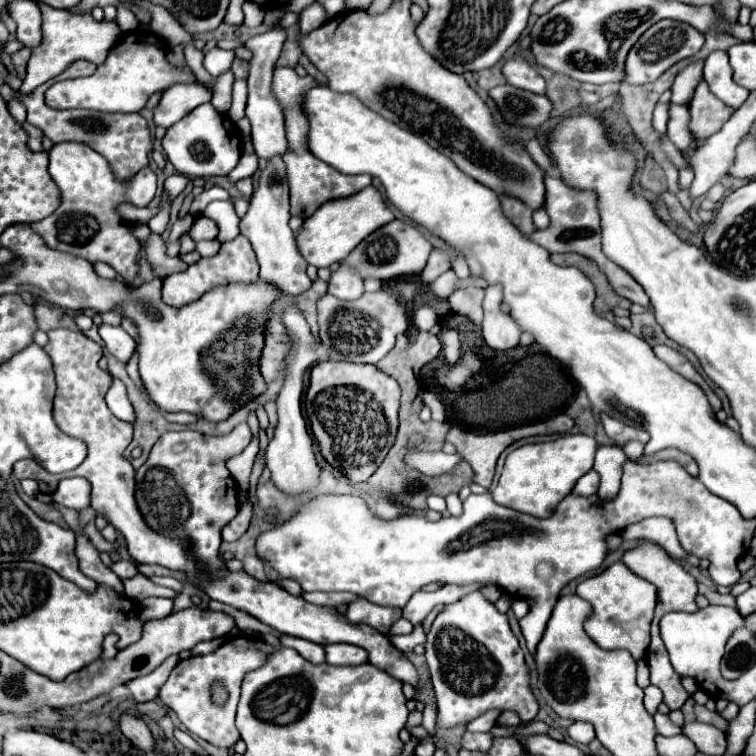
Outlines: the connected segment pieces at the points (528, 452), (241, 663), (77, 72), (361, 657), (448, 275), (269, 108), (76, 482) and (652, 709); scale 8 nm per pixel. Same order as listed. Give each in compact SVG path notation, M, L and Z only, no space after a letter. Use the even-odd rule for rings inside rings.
M567 434L551 442L525 444L507 456L503 476L491 492L493 500L501 506L511 506L517 512L545 518L573 490L575 482L593 468L595 450L597 442L585 434Z
M255 636L231 638L211 654L191 656L187 660L181 660L173 668L169 680L163 684L159 698L167 708L171 708L179 716L179 720L193 736L199 736L219 748L231 748L239 740L239 732L235 728L235 710L239 702L241 680L247 670L255 670L257 666L261 666L267 654L269 654L269 646ZM213 684L221 684L223 688L227 688L229 698L225 704L215 704L213 698L207 700L207 696L213 690Z
M77 60L73 62L65 72L61 72L55 80L63 80L63 78L77 78L77 76L91 76L95 70L95 64L87 62L87 60Z
M329 644L325 646L327 662L335 666L359 666L367 662L367 652L353 644Z
M447 270L445 274L441 274L433 284L431 284L431 292L437 296L437 298L447 298L453 290L455 290L455 282L457 282L457 276L453 270Z
M275 28L275 30L269 30L265 34L257 34L257 36L253 36L245 42L245 48L253 54L251 60L249 60L249 76L247 76L249 96L247 96L245 116L251 122L251 138L253 138L255 152L263 160L271 158L273 154L285 154L285 150L287 150L283 112L281 112L281 106L277 104L277 100L273 98L273 94L269 90L273 68L275 68L275 62L277 62L279 54L281 54L283 42L285 42L285 30L283 28Z
M65 478L59 482L59 488L53 494L53 502L73 508L73 510L85 510L89 508L91 498L91 486L85 482L85 478Z
M647 686L645 688L645 708L650 715L657 712L657 708L661 704L661 692L655 686Z

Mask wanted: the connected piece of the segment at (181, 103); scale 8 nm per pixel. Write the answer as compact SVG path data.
M201 84L171 86L169 90L163 92L163 96L155 108L153 122L155 122L155 126L171 128L185 114L189 114L195 106L209 102L209 100L211 100L211 90Z

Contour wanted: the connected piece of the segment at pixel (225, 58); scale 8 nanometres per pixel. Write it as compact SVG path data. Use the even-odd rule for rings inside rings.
M215 46L215 48L205 52L203 66L213 78L217 78L219 74L231 68L233 56L235 56L233 50L221 50Z

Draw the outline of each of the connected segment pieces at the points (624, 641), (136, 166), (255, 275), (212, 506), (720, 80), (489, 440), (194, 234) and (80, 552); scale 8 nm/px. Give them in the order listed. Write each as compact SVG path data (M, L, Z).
M615 562L601 574L585 578L577 586L577 596L585 598L593 612L585 622L585 632L605 650L629 650L633 658L641 660L649 646L649 626L653 618L653 608L657 602L657 592L651 582L633 574L623 562Z
M49 80L41 86L37 86L31 96L21 96L21 92L17 92L15 96L19 98L19 102L27 108L27 122L33 124L35 128L39 128L45 136L49 136L53 142L63 142L63 140L77 140L77 142L85 142L87 146L91 146L95 152L103 154L103 158L109 162L111 172L115 174L117 180L131 180L141 168L147 166L149 158L147 154L153 148L151 142L151 134L147 128L147 120L139 114L101 114L101 112L73 112L73 110L53 110L49 106L45 106L43 102L43 92L53 84L55 80Z
M237 236L231 242L223 242L219 252L211 258L201 258L199 262L191 264L185 272L171 274L163 280L163 302L169 306L185 306L189 302L195 302L201 298L207 290L219 286L219 284L229 284L229 282L257 282L259 280L259 264L255 260L255 252L245 236Z
M241 424L231 434L219 438L191 430L167 432L155 442L147 462L135 476L135 498L147 524L161 534L189 540L195 556L213 572L223 568L217 554L221 544L221 528L239 512L239 486L225 464L229 458L241 454L249 442L251 432L247 424Z
M711 52L705 60L703 80L709 84L709 90L727 106L739 108L745 98L749 96L749 90L741 88L733 82L733 70L729 66L727 52Z
M453 426L447 432L447 442L451 442L457 452L471 464L475 476L473 482L489 488L493 474L495 474L495 462L499 454L515 440L533 436L531 426L519 426L503 432L493 432L493 434L471 434L465 432L457 426Z
M197 216L193 226L191 226L191 230L189 230L189 234L191 234L191 238L195 242L199 242L199 240L215 240L219 230L217 230L217 224L211 218Z
M77 536L77 548L75 548L75 554L79 558L79 568L81 572L85 572L91 580L95 580L97 584L105 584L109 588L113 588L117 594L125 594L123 590L123 582L121 578L111 570L107 568L101 558L99 558L99 550L89 542L87 536Z

